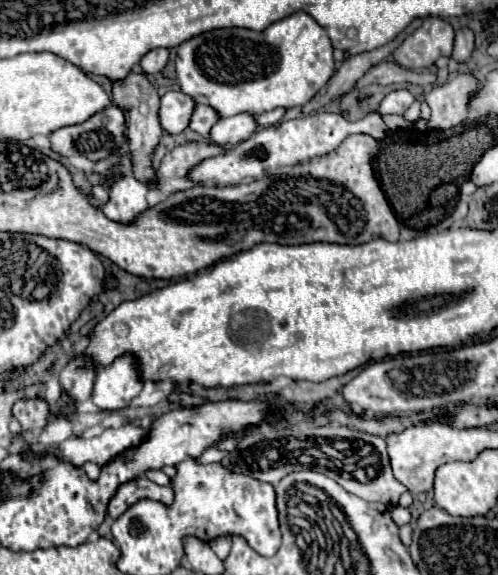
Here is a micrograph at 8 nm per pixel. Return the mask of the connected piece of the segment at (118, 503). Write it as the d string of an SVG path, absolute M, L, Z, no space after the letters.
M138 476L134 480L124 482L124 484L118 486L116 494L108 502L108 516L118 518L134 502L138 502L142 498L152 498L152 500L160 500L164 504L170 504L170 500L174 498L174 494L172 494L172 488L158 486L158 484L150 482L146 476Z

